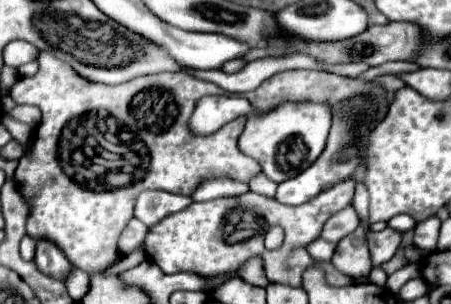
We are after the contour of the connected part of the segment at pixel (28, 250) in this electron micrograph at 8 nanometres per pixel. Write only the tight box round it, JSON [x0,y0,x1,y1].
[21,237,37,261]

